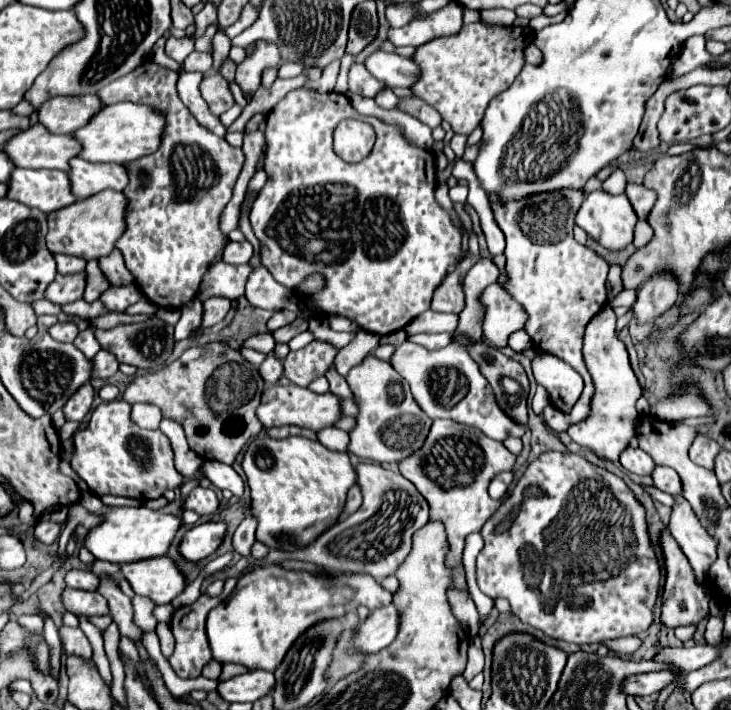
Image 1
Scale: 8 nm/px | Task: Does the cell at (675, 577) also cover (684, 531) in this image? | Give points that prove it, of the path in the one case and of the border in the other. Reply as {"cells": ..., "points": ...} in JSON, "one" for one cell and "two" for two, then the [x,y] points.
{"cells":"two","points":[[667,529],[690,561],[697,581],[708,584]]}

